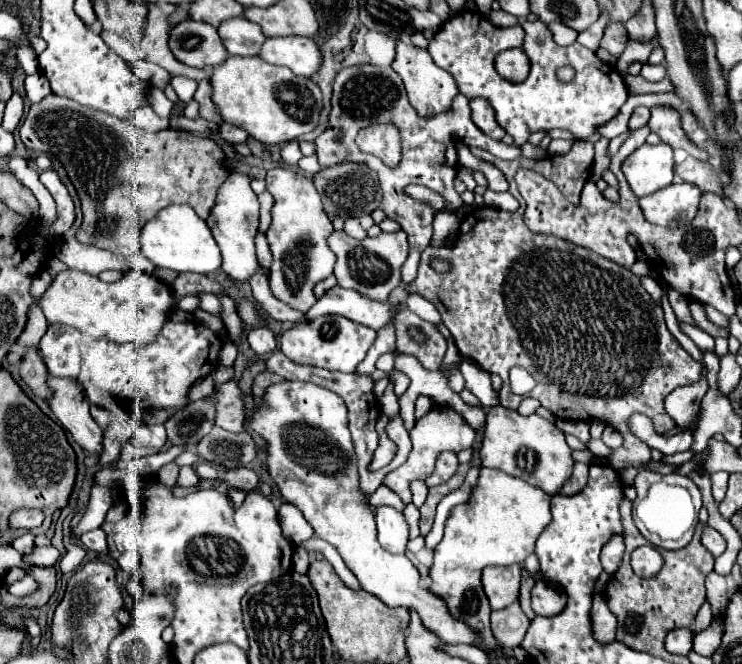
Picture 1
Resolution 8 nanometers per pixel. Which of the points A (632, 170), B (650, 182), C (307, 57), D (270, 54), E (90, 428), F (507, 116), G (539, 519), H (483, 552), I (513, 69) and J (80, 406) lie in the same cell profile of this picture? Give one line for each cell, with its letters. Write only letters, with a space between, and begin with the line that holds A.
A B
C D
E J
F
G H
I

